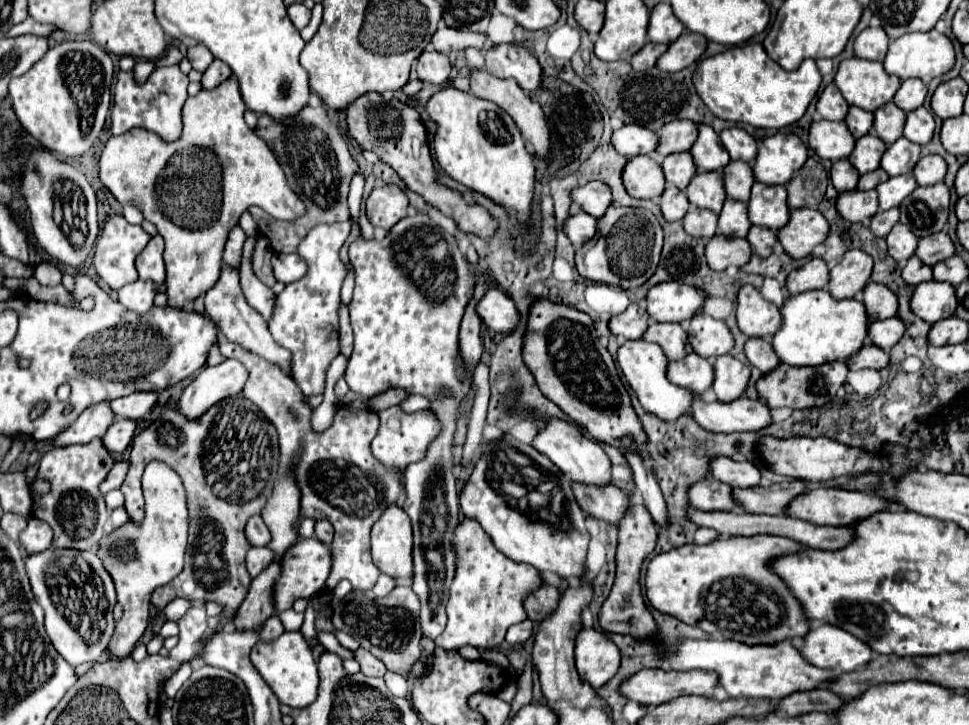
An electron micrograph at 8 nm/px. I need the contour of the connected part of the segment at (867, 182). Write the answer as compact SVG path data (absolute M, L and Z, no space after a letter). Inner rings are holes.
M877 168L877 170L873 170L873 172L869 172L869 174L863 174L863 176L859 178L859 190L873 190L873 188L877 188L881 182L887 182L887 180L889 180L889 174L887 174L885 170Z

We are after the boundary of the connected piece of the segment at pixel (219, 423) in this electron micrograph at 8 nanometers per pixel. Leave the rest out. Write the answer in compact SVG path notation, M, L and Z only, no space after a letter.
M243 394L223 398L221 402L213 404L201 418L195 418L195 420L185 418L179 412L179 408L165 410L149 428L141 430L133 438L131 468L121 486L121 492L125 496L125 508L129 512L129 518L135 522L141 522L141 516L143 516L141 476L145 466L153 460L165 462L181 476L187 492L187 508L189 508L189 544L185 554L185 568L177 578L173 578L169 584L153 592L153 598L151 598L153 606L163 610L175 598L213 600L225 606L225 614L233 614L243 602L251 584L251 578L245 570L245 552L251 548L243 532L245 522L253 514L261 514L261 508L271 496L271 490L279 476L279 440L277 440L275 426Z

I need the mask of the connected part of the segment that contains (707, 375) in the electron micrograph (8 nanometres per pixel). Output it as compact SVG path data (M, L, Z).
M695 352L687 354L681 362L669 364L669 380L679 386L689 386L697 390L697 394L705 394L713 386L713 378L713 364Z

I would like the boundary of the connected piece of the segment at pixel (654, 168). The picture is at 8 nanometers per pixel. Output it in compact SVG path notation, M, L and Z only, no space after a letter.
M635 156L625 166L625 188L633 198L659 198L665 190L661 164L651 156Z

